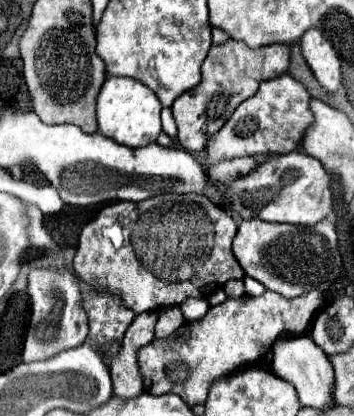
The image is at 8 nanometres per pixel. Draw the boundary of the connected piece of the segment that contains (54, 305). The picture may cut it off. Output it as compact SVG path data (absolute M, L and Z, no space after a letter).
M51 268L33 270L29 274L27 292L31 298L31 318L23 346L23 362L47 360L63 350L77 348L85 342L89 332L87 314L83 312L81 306L79 280L69 270L51 270Z

